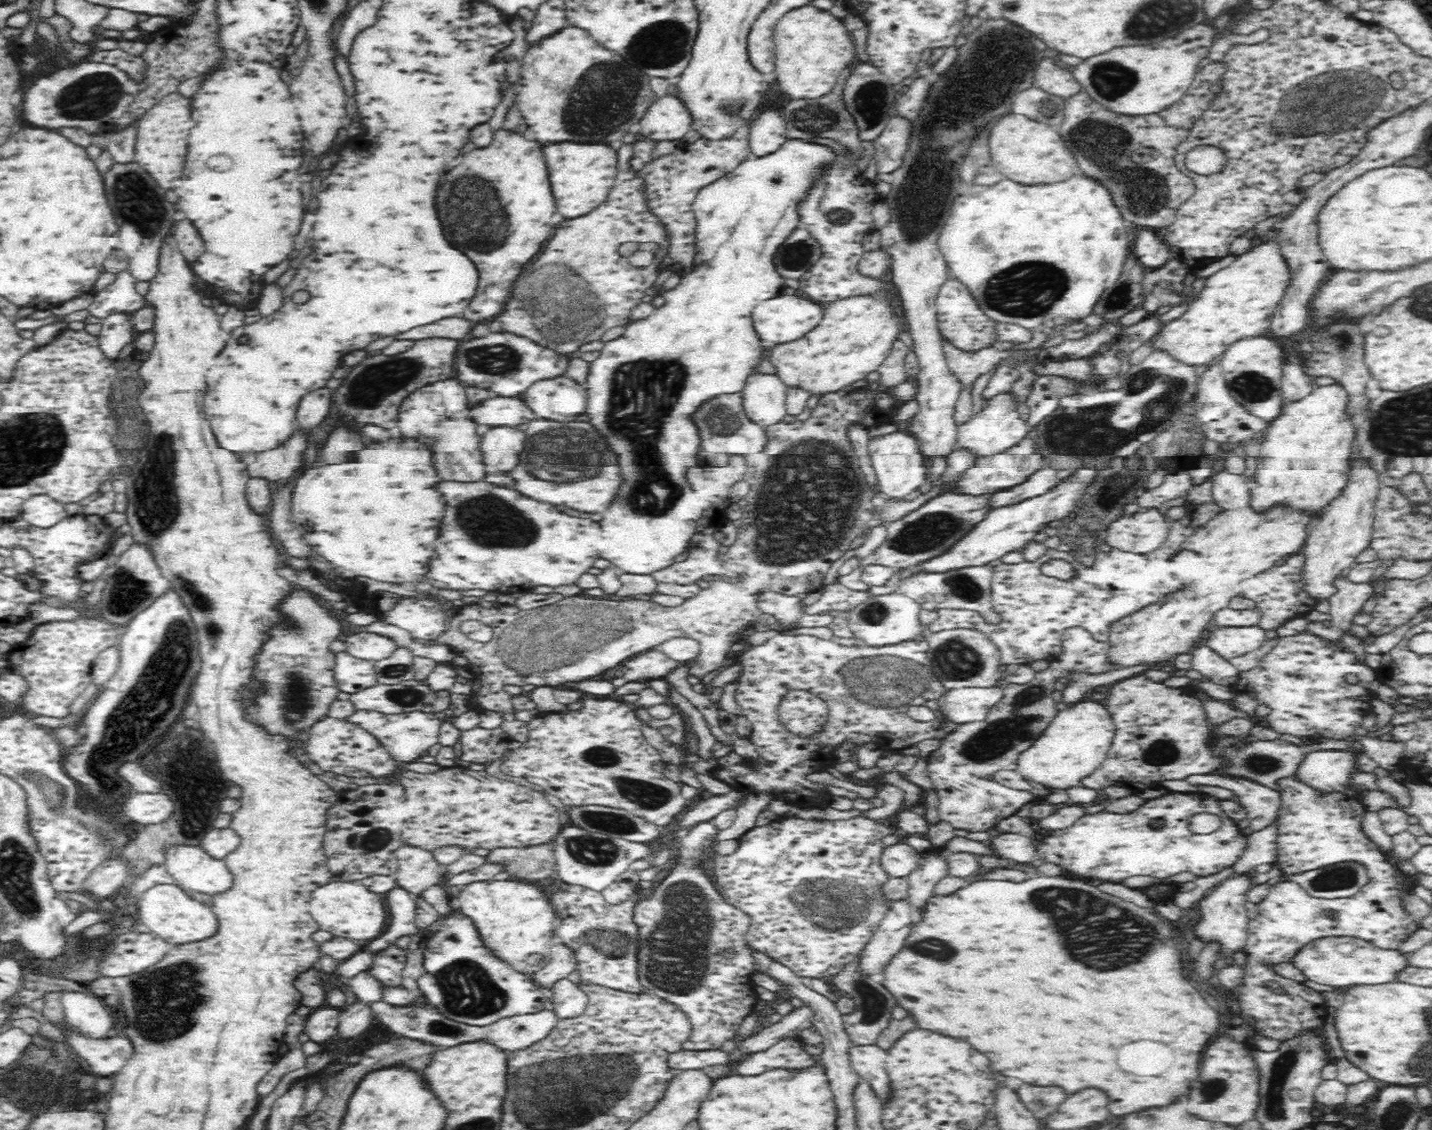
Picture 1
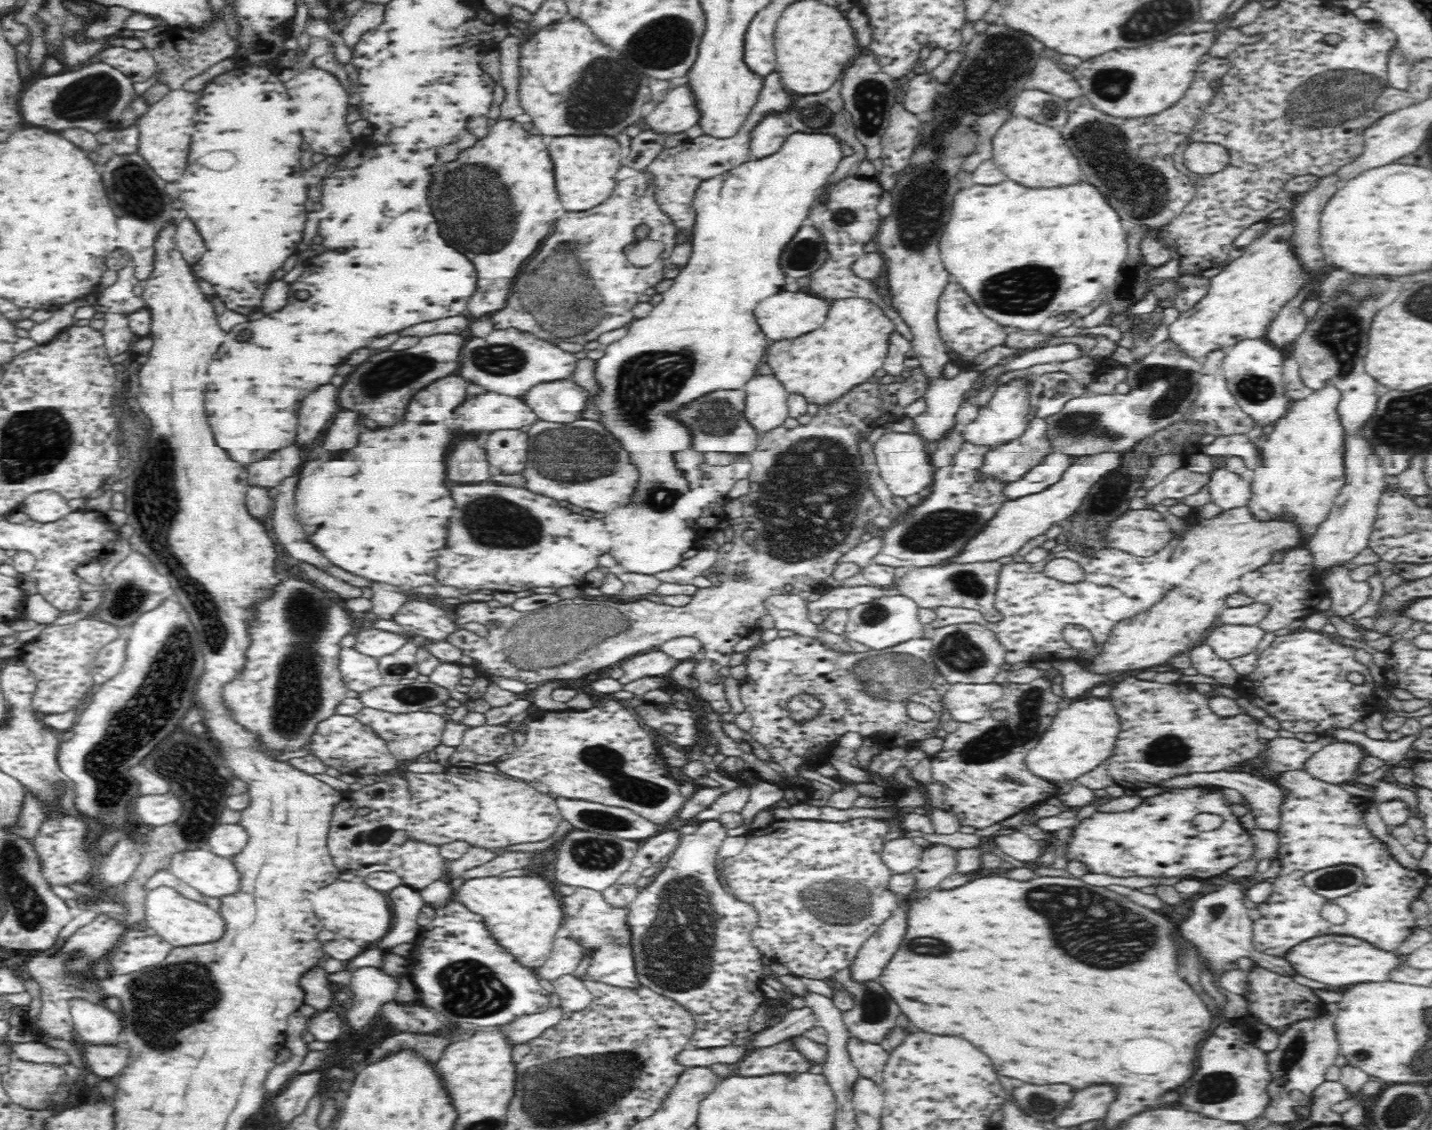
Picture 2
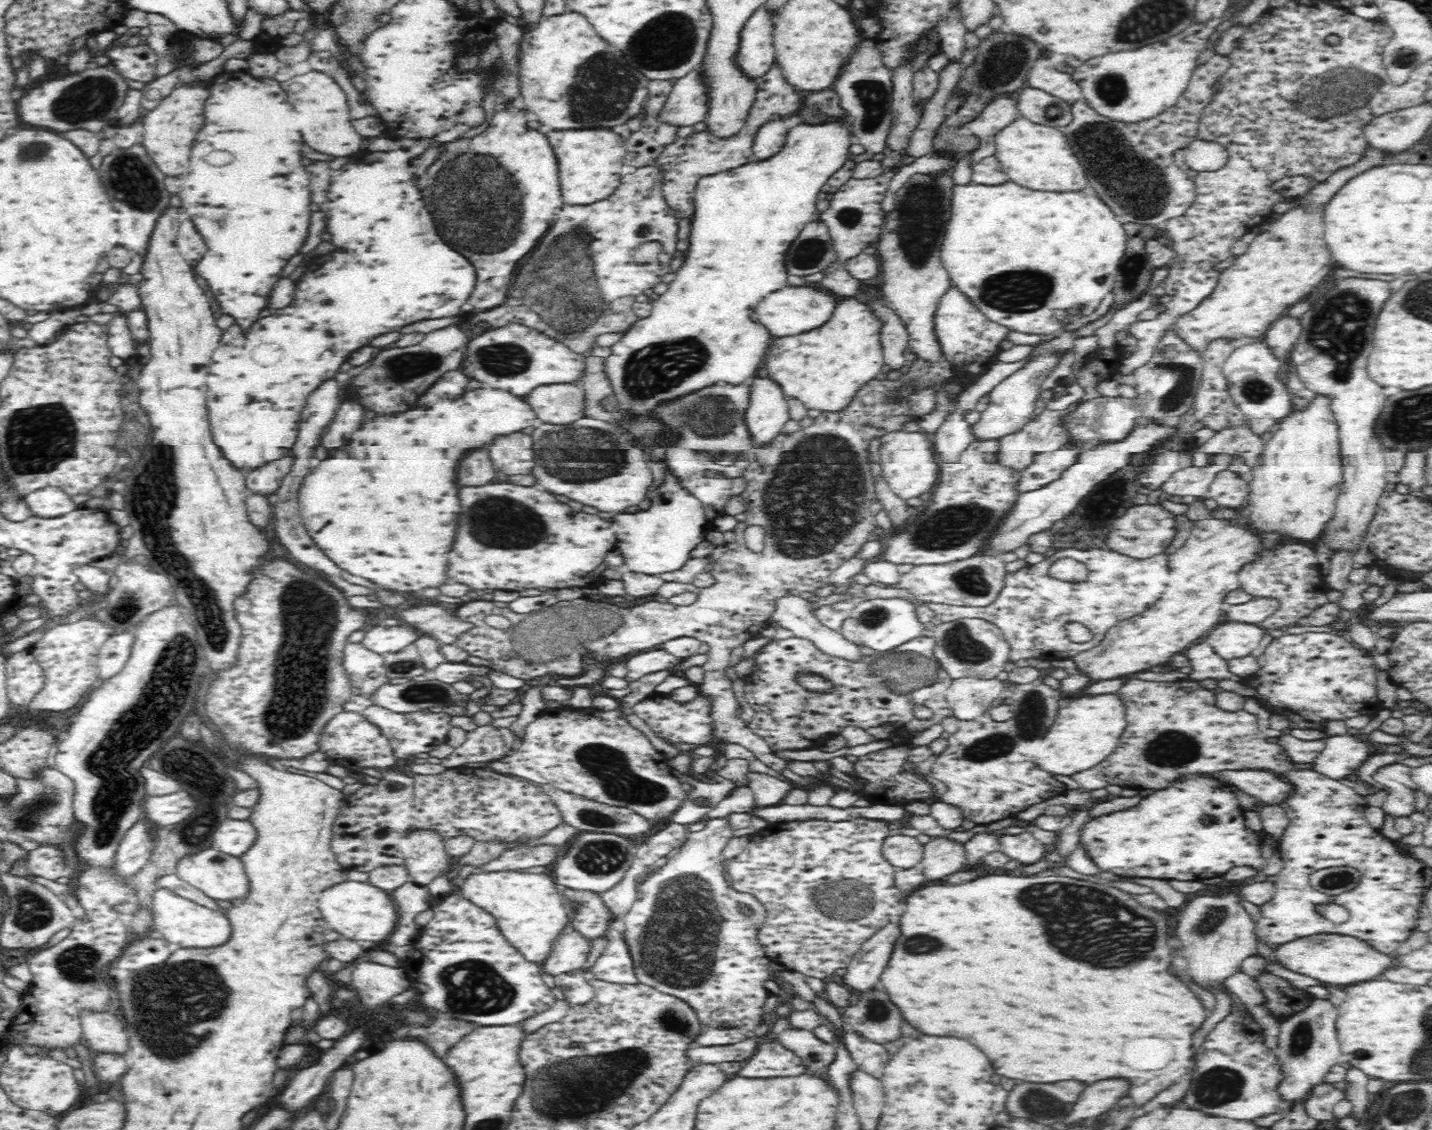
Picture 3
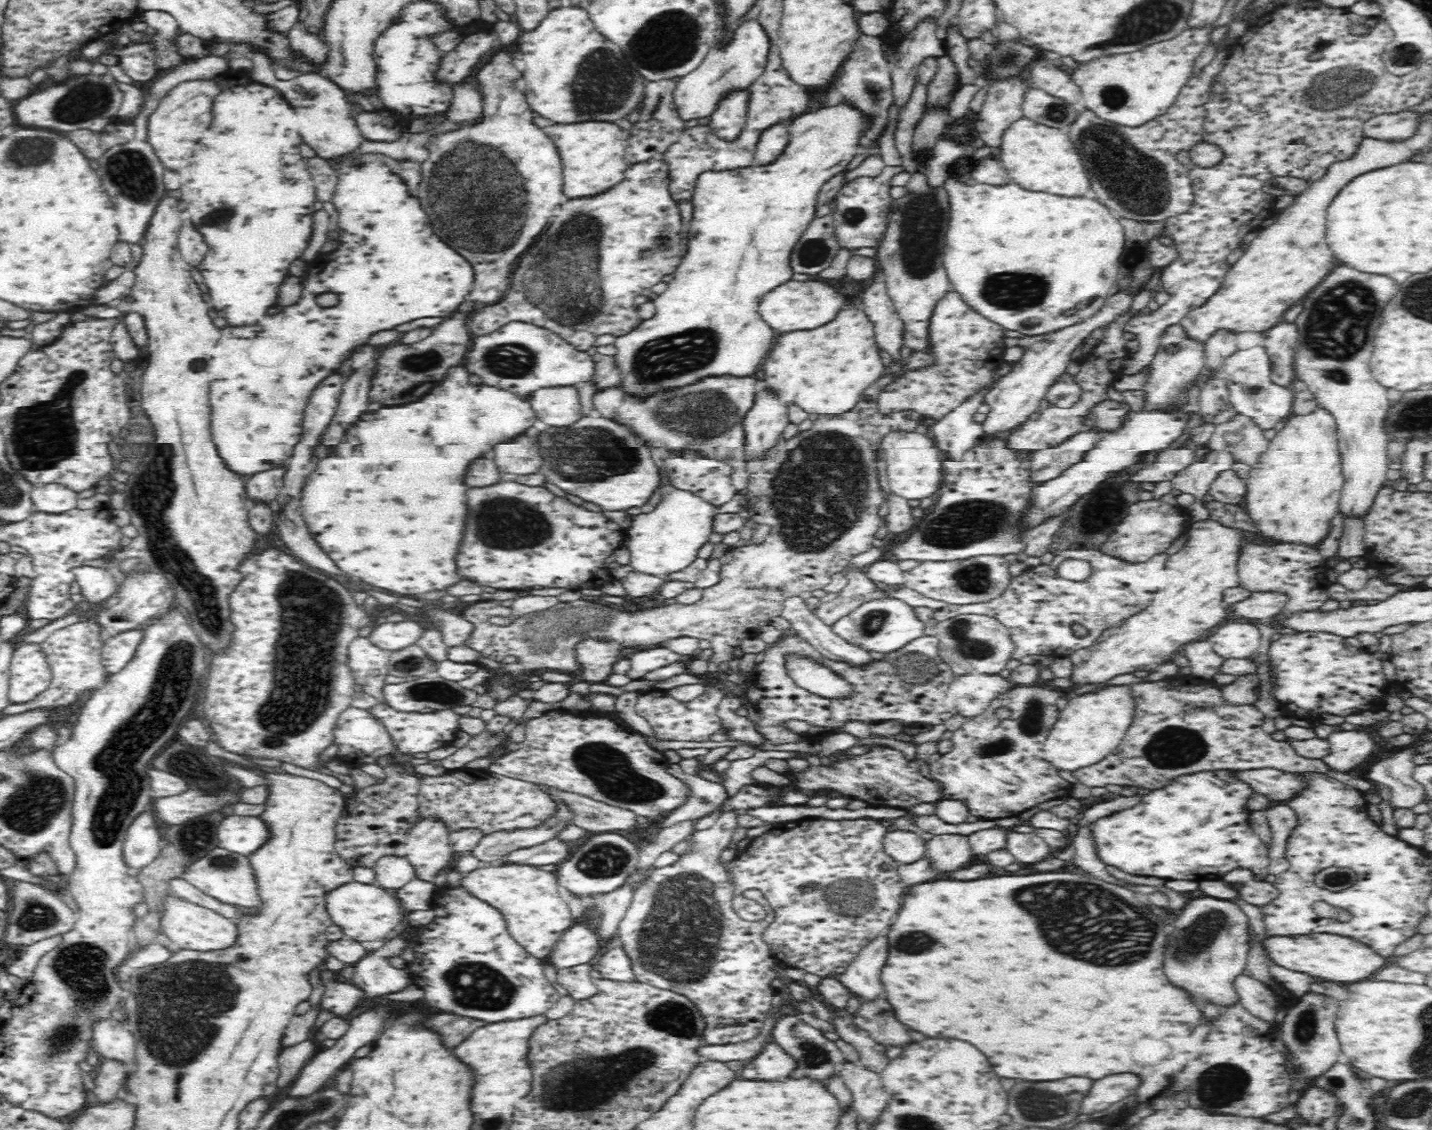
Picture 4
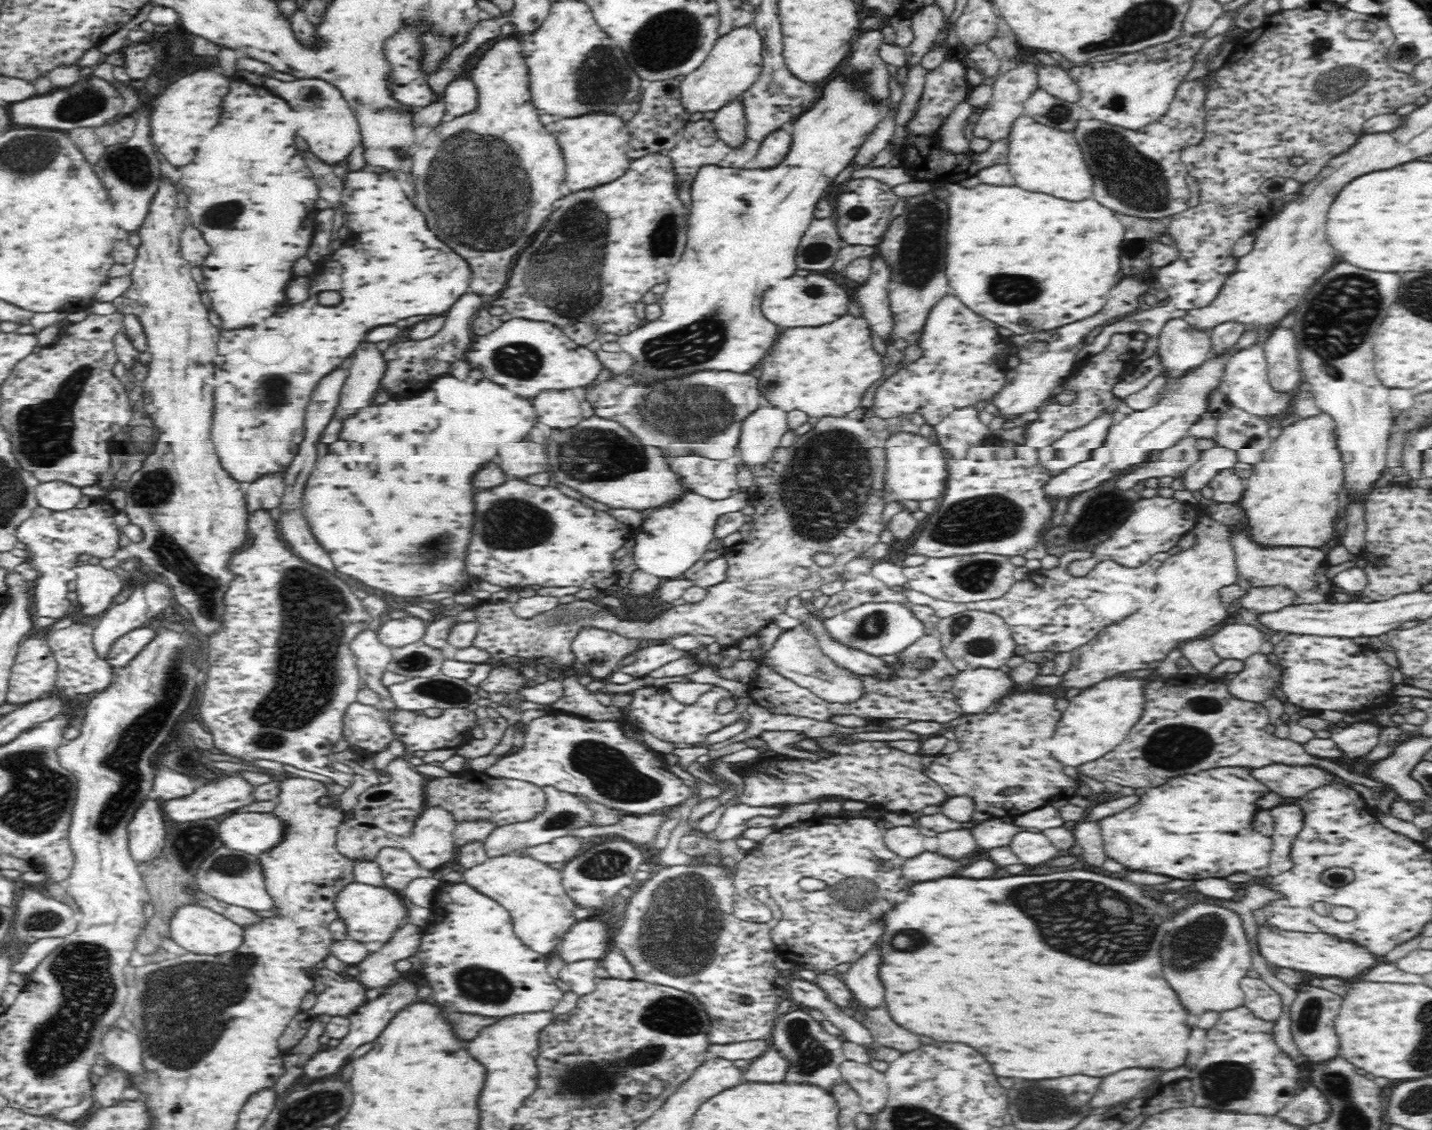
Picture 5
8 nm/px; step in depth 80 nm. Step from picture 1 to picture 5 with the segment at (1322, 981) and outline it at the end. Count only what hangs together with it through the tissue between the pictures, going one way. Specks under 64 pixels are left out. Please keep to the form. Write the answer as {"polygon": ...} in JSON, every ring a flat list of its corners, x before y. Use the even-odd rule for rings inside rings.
{"polygon":[[1269,926,1258,928,1260,928,1256,936,1258,950,1268,963,1276,967,1300,970,1314,976,1332,976,1340,980,1352,980,1362,976,1366,970,1374,968,1380,962,1378,956,1368,952,1364,946,1350,940,1346,942,1332,934,1300,934,1300,932,1280,934,1276,930,1270,930]]}

